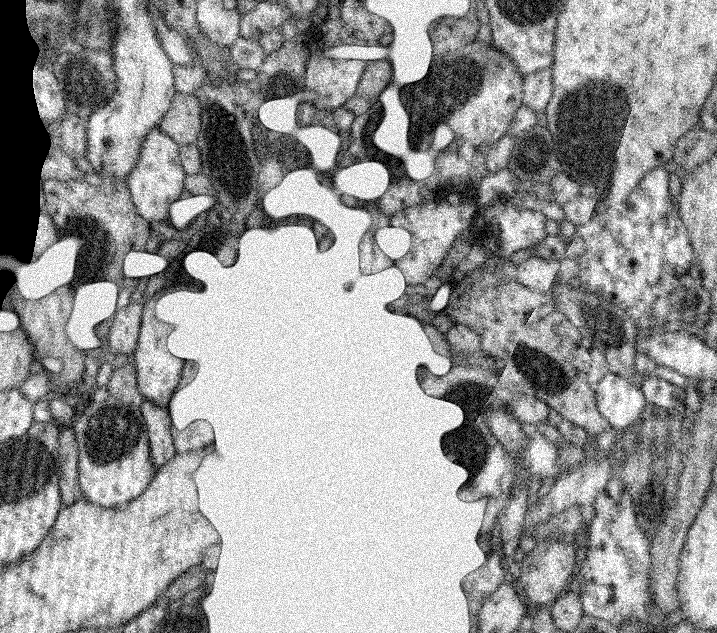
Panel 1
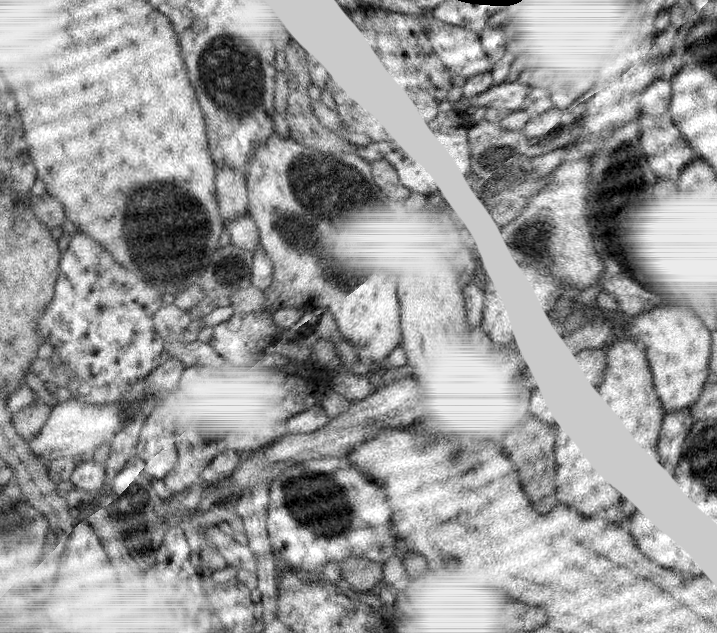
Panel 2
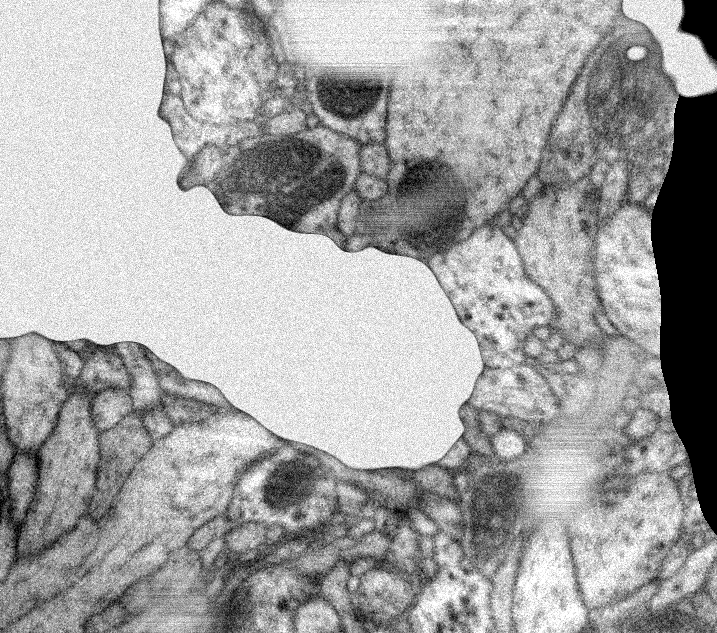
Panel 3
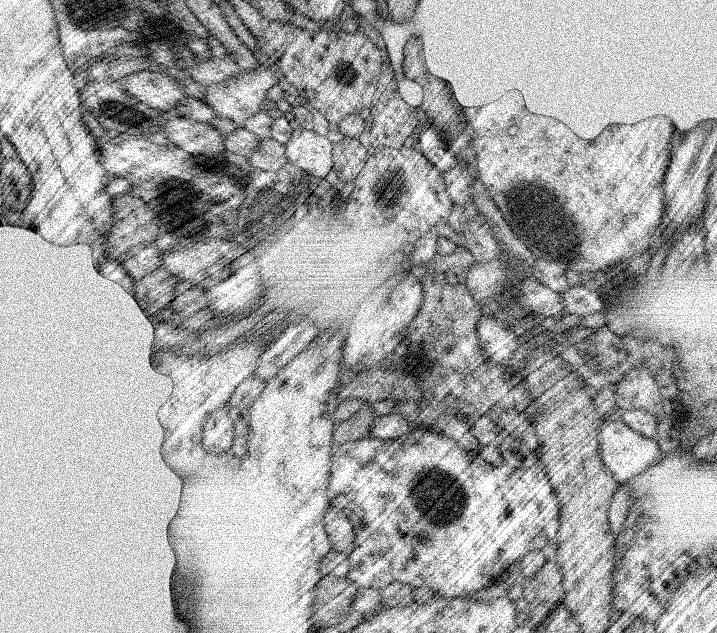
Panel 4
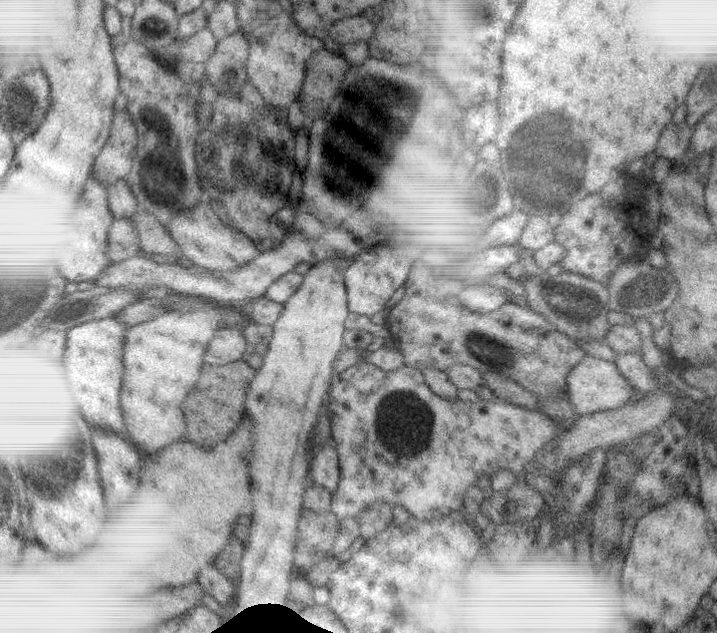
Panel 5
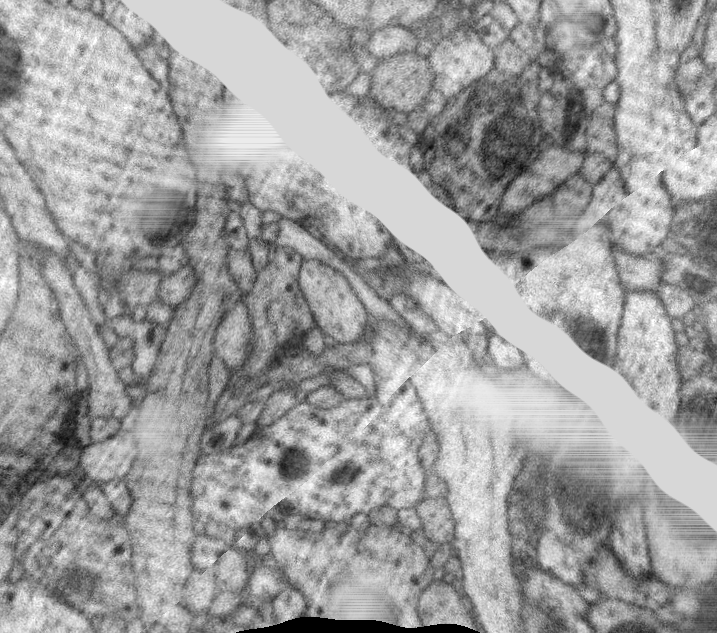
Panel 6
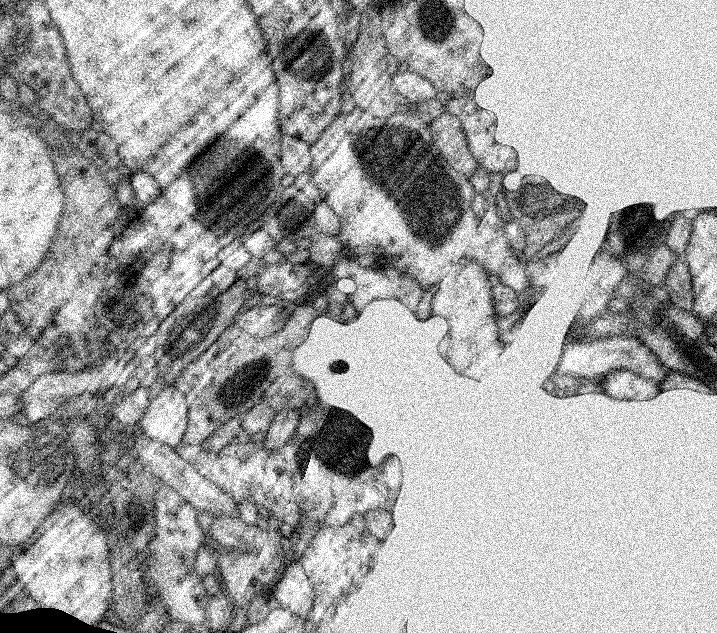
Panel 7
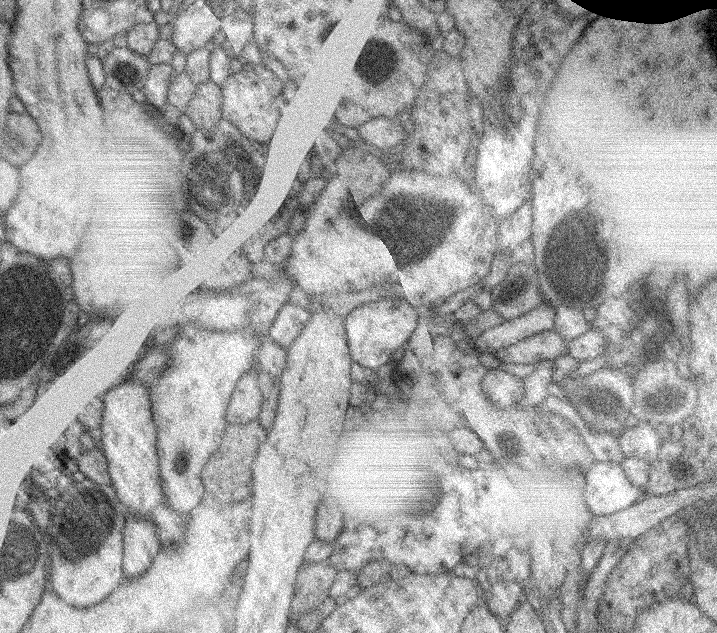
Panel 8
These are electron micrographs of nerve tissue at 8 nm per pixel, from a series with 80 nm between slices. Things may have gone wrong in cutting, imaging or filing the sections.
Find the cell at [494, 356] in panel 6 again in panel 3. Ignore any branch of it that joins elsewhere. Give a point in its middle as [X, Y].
[108, 408]

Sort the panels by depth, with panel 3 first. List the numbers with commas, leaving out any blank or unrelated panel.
3, 2, 1, 7, 5, 8, 4, 6

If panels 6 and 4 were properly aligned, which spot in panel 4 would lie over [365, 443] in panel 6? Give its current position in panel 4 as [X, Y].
[403, 506]

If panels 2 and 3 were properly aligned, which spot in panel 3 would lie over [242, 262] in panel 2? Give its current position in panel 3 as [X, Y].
[363, 214]

